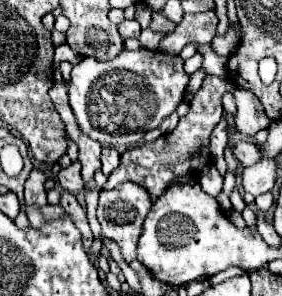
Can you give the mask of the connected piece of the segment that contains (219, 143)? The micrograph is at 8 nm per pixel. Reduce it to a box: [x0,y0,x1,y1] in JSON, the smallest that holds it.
[211,118,229,176]

